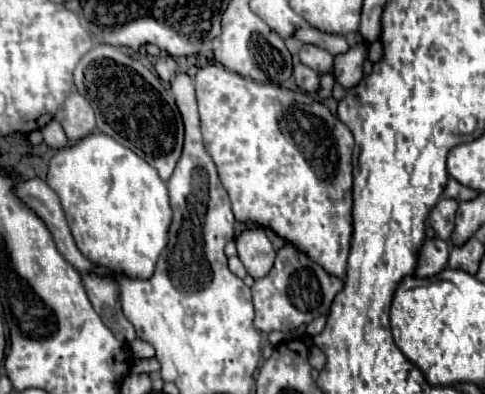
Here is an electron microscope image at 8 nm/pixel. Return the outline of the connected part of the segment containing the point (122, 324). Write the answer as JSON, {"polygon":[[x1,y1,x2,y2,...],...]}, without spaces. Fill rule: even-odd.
{"polygon":[[96,274,84,276,84,286,102,322,110,328,110,332,114,332,114,336,120,342,130,344,136,338,136,334,134,334,134,326,126,320,118,304,118,286,110,278,98,278]]}

